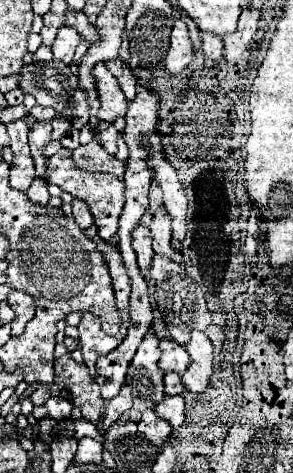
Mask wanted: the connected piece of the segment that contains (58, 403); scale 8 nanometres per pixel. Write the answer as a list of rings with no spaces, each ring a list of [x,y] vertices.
[[[52,397],[45,406],[48,410],[49,417],[57,421],[68,418],[71,415],[72,403],[65,398]]]

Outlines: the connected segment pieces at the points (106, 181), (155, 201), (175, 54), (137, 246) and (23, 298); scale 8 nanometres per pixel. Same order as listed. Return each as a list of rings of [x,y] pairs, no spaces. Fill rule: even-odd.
[[[59,149],[49,161],[47,161],[47,183],[59,185],[63,191],[69,191],[73,197],[83,199],[93,217],[95,217],[95,225],[99,229],[99,235],[109,241],[117,229],[119,229],[119,215],[123,211],[123,203],[125,203],[125,195],[123,195],[123,181],[115,175],[109,173],[89,173],[89,171],[79,171],[73,165],[71,159],[71,151],[69,149]]]
[[[152,184],[149,190],[149,210],[153,213],[155,212],[161,205],[163,199],[163,192],[160,187],[155,184]]]
[[[175,19],[171,31],[171,47],[165,55],[163,69],[167,73],[181,73],[191,63],[191,55],[193,55],[193,43],[189,39],[187,25],[181,19]]]
[[[137,225],[137,229],[133,229],[133,251],[137,255],[139,269],[145,273],[151,267],[151,257],[153,257],[149,227]]]
[[[13,291],[13,293],[9,293],[7,303],[9,303],[9,307],[15,311],[15,315],[17,315],[15,321],[11,323],[11,333],[13,333],[13,335],[21,335],[21,333],[25,331],[25,325],[33,319],[35,301],[33,301],[33,297],[29,297],[29,293]]]

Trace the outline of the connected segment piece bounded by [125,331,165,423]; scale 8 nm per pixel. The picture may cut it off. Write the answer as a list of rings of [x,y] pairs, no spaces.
[[[149,331],[139,345],[131,365],[127,369],[125,383],[133,391],[133,409],[131,417],[137,423],[145,409],[155,409],[155,405],[165,397],[163,391],[163,369],[159,369],[159,339],[153,331]]]

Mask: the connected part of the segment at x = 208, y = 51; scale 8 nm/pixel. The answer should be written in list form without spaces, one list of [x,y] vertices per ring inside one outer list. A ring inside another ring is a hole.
[[[203,33],[203,53],[205,57],[217,61],[221,55],[223,55],[223,39],[217,37],[217,35],[211,35],[211,33]]]

